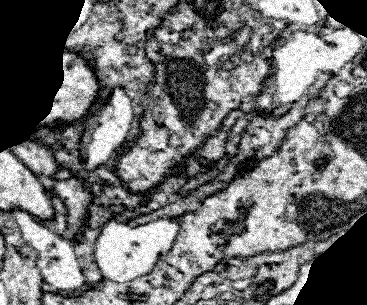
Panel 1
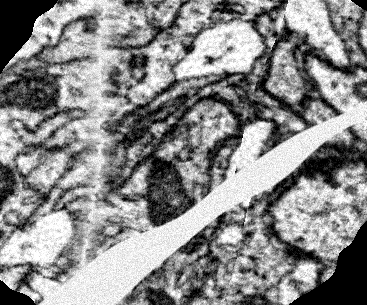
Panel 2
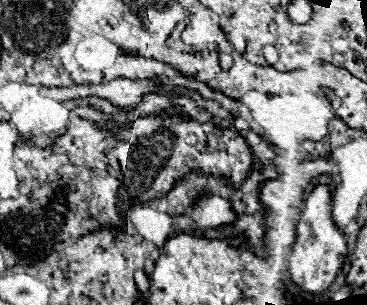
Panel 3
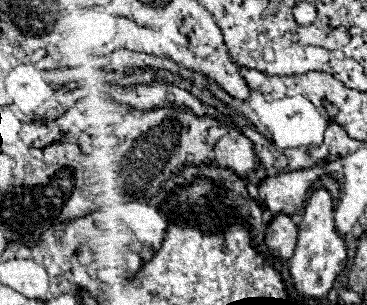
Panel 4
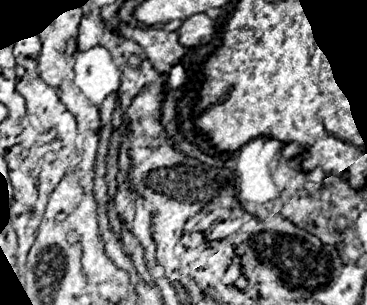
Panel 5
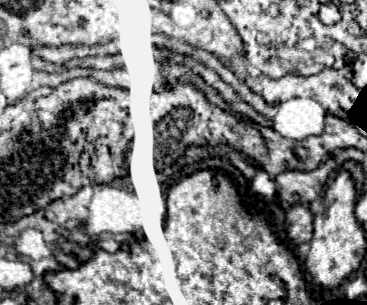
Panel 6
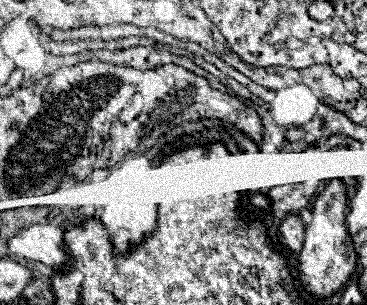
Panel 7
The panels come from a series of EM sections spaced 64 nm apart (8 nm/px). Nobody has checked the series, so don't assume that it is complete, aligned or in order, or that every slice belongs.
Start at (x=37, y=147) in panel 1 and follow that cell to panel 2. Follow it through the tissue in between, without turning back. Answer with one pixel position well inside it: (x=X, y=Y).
(x=320, y=116)

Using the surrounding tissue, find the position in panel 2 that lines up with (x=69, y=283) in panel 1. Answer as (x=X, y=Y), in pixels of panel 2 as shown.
(x=296, y=0)

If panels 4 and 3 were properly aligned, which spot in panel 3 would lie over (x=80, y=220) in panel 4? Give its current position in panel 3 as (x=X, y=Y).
(x=78, y=231)

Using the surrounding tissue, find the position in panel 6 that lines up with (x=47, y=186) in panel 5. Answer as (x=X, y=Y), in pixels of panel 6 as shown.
(x=240, y=22)

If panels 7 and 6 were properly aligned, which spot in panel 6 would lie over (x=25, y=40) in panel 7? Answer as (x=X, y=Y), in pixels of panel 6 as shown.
(x=17, y=49)

